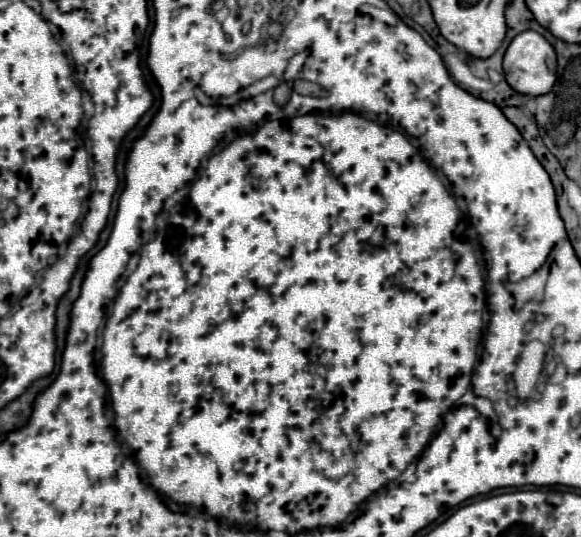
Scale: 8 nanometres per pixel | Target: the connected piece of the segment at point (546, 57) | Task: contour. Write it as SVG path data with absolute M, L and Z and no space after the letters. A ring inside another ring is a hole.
M522 31L512 39L504 55L504 73L508 85L522 95L544 95L556 81L556 53L554 47L536 31Z

